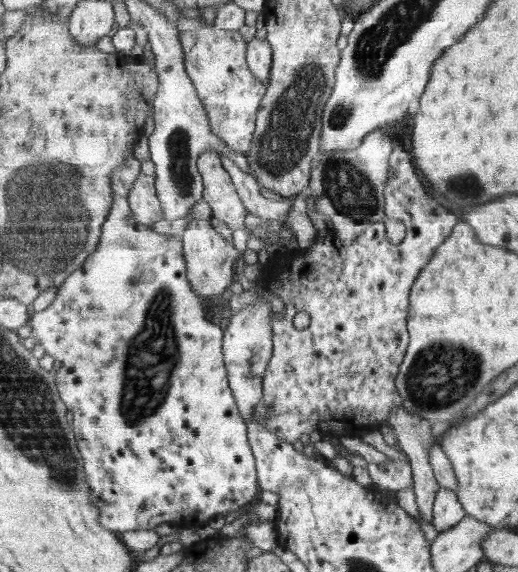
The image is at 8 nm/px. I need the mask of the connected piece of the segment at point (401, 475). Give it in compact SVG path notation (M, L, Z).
M408 457L369 464L367 469L375 487L399 492L415 485L413 467Z

